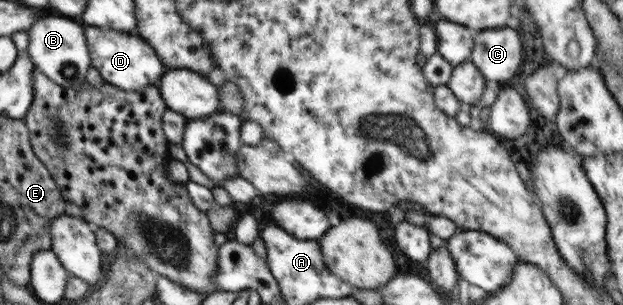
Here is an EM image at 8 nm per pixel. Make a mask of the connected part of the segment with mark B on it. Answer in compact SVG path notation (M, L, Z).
M67 16L38 17L27 30L29 43L26 54L35 68L51 81L60 86L82 89L88 86L86 72L92 67L84 27Z

